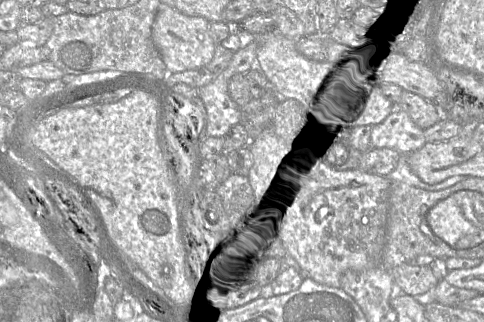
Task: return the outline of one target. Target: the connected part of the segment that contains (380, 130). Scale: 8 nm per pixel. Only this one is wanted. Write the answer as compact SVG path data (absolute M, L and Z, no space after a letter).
M392 108L381 121L369 125L370 147L389 148L401 155L420 149L425 143L424 130L400 108Z

